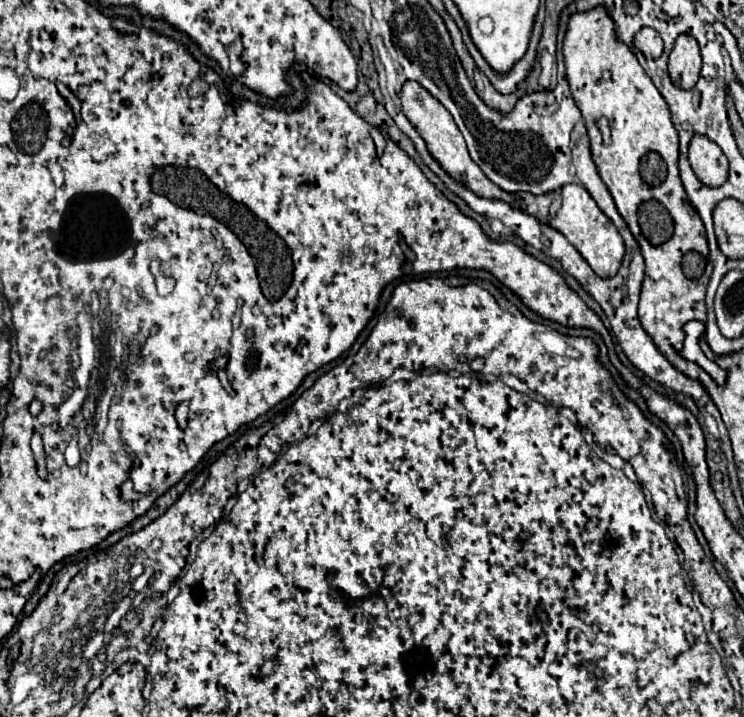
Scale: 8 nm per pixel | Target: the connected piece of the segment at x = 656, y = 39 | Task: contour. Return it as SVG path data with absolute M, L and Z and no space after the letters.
M642 28L634 36L634 46L638 50L642 50L642 54L646 58L660 58L662 56L662 48L664 48L660 34L656 30L652 30L652 28Z

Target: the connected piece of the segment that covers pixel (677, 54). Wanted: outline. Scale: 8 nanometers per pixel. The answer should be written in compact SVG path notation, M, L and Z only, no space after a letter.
M678 36L668 58L668 74L674 86L692 90L700 76L700 48L692 36Z

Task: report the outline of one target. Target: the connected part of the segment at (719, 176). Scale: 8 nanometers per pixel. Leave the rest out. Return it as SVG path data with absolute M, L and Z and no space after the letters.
M694 136L690 142L690 166L700 182L706 186L722 186L728 180L728 160L722 154L720 146L708 140L706 136Z

